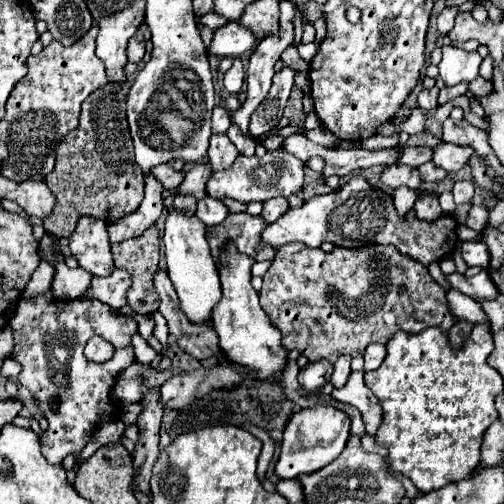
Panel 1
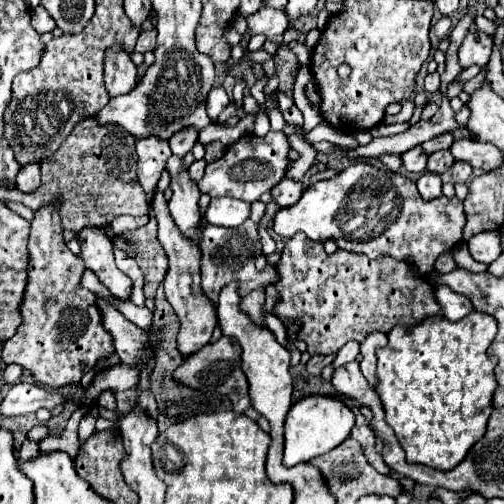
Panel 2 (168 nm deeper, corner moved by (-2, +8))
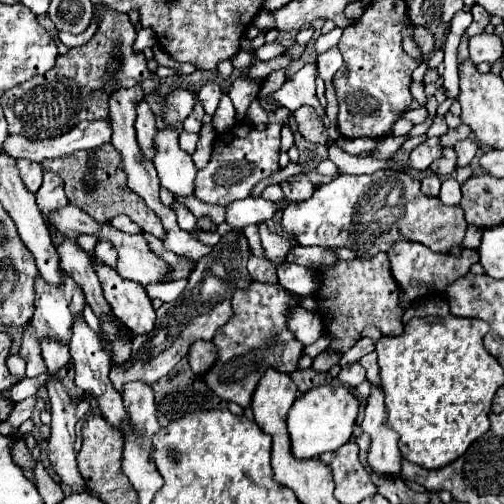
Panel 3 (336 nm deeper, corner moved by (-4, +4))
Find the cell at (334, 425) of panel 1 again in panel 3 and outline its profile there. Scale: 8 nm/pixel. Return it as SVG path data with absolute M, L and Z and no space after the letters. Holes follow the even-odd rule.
M315 386L309 392L301 394L299 400L291 406L287 414L287 428L291 434L293 456L303 458L319 458L323 452L337 450L345 442L349 442L353 424L359 412L359 398L345 386Z

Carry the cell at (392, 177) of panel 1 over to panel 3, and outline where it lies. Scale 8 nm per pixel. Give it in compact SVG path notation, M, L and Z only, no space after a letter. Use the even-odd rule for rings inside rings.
M429 138L427 142L419 144L411 156L409 156L409 166L413 170L419 170L419 172L425 172L429 168L429 164L433 160L437 160L443 152L443 146L441 146L441 140L439 138Z

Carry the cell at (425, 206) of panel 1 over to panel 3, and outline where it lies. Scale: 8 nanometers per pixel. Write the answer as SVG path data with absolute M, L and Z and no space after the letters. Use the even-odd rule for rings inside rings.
M431 174L431 176L423 176L421 178L421 192L425 196L439 196L439 188L441 188L439 176Z

